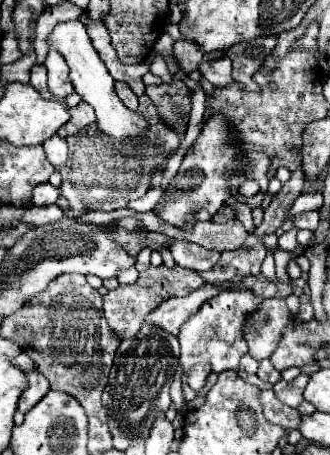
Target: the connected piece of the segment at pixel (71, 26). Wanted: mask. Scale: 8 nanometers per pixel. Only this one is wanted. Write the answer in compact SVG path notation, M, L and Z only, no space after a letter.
M78 20L74 22L62 22L58 24L52 34L48 36L48 44L52 44L68 62L70 66L70 80L74 84L74 90L82 96L84 102L88 102L94 110L96 110L96 126L100 132L112 136L114 140L136 140L140 136L144 136L144 132L148 132L148 122L144 120L144 116L140 116L140 112L128 110L122 100L116 96L114 90L114 78L110 76L108 68L104 66L100 54L96 52L96 48L92 46L86 26Z

